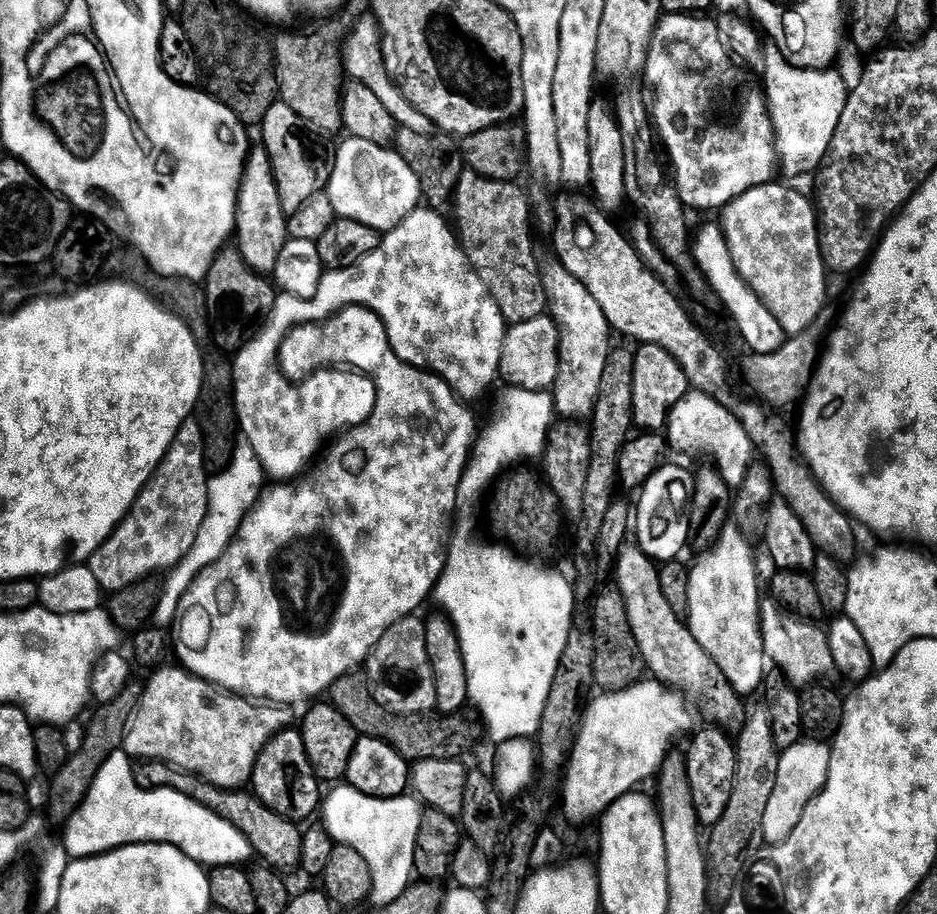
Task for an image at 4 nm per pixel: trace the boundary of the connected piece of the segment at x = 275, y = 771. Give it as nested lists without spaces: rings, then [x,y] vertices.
[[[289,726],[273,736],[272,740],[262,750],[256,763],[254,785],[265,796],[265,801],[279,806],[281,809],[289,808],[300,816],[308,816],[312,811],[319,809],[322,804],[322,781],[316,774],[316,768],[309,756],[307,742],[304,741],[303,731],[299,727]]]

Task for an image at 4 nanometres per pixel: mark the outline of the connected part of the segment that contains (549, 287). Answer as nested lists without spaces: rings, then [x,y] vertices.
[[[557,268],[558,270],[545,269],[542,274],[550,312],[568,319],[568,335],[563,337],[561,349],[562,362],[569,377],[559,381],[554,388],[555,413],[559,417],[587,419],[593,415],[602,389],[603,374],[613,343],[612,327],[587,285],[574,278],[567,268]]]

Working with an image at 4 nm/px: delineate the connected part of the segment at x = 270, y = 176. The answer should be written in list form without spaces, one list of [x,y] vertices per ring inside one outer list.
[[[267,143],[260,144],[251,149],[248,154],[248,162],[244,166],[244,177],[240,183],[240,197],[236,203],[236,231],[238,246],[244,255],[259,269],[268,270],[275,265],[279,255],[282,254],[283,246],[290,239],[288,233],[289,209],[284,209],[286,197],[282,191],[282,176],[277,171],[277,153],[267,148]]]

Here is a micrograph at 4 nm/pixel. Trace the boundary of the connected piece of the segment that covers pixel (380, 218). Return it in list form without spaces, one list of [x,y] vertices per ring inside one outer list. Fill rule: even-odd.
[[[360,137],[346,140],[344,145],[341,143],[337,147],[332,174],[326,185],[327,196],[333,202],[337,217],[357,220],[387,234],[421,207],[422,177],[395,147]]]

